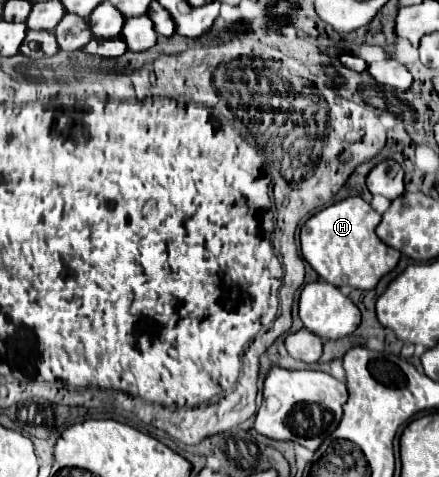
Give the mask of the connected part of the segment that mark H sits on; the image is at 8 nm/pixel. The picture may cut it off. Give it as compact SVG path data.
M359 196L345 198L315 216L301 228L301 252L311 268L329 284L343 286L345 280L359 290L373 290L399 262L399 250L387 246L375 234L381 216Z

